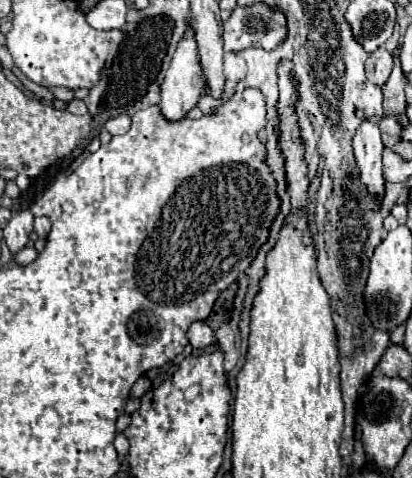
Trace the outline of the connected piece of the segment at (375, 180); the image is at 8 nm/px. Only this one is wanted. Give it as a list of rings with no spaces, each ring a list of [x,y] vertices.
[[[365,120],[357,128],[357,134],[353,136],[353,150],[355,150],[357,166],[361,170],[361,180],[365,182],[369,192],[373,192],[377,198],[381,198],[383,184],[385,184],[385,178],[381,172],[383,144],[381,144],[379,126],[375,122]]]

